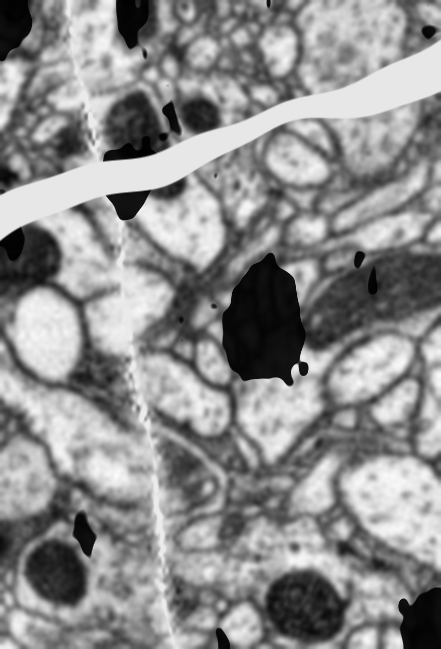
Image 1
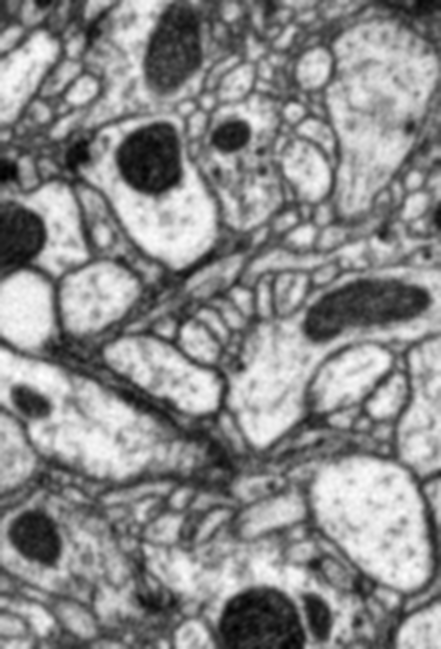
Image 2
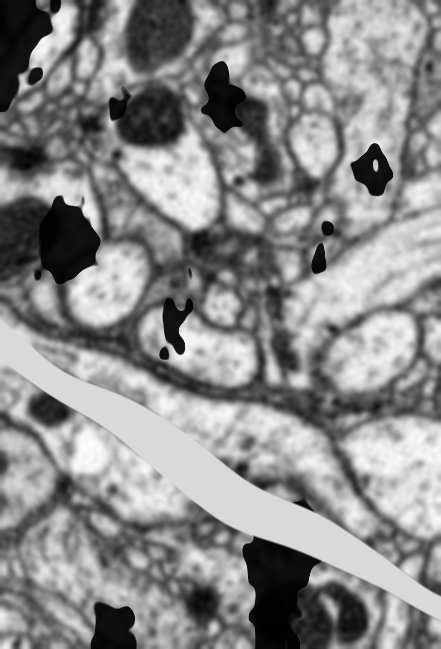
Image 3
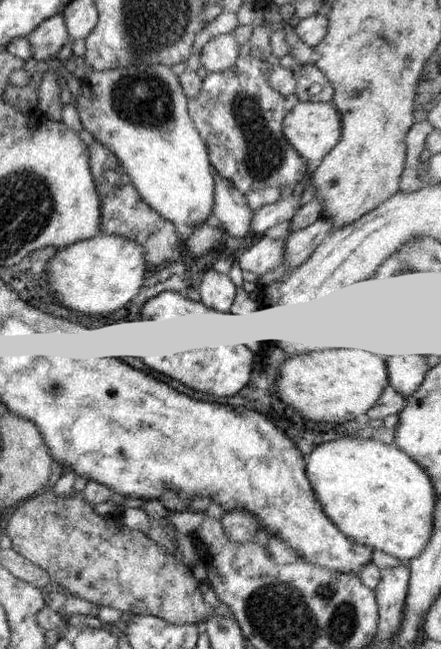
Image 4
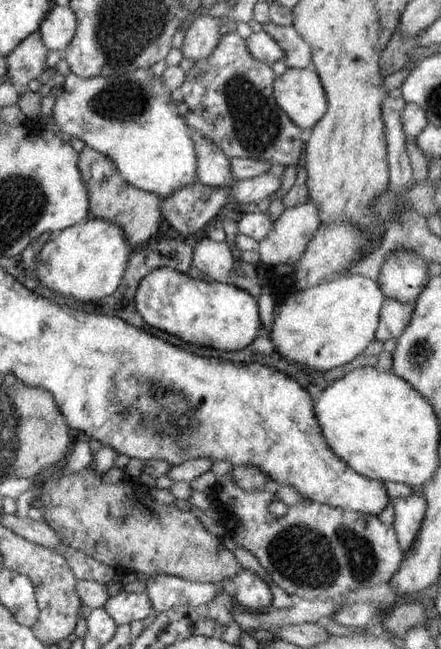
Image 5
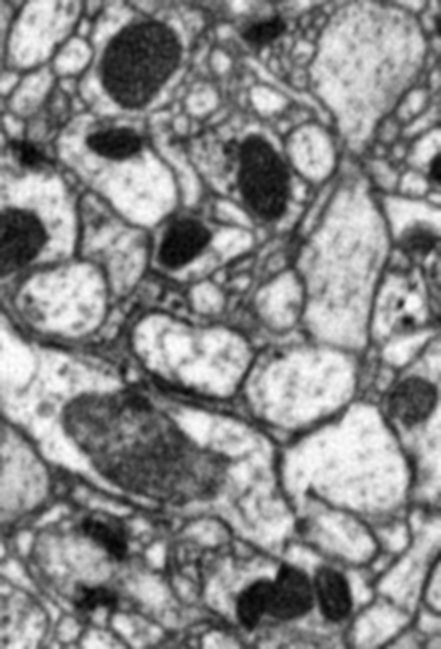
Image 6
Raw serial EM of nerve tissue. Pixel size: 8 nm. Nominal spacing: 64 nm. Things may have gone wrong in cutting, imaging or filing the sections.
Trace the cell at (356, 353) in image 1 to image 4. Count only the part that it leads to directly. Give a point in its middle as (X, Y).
(329, 386)

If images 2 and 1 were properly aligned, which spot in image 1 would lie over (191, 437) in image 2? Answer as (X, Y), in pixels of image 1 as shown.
(210, 455)

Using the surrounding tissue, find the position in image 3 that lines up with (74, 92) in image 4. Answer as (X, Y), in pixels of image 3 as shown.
(78, 130)

